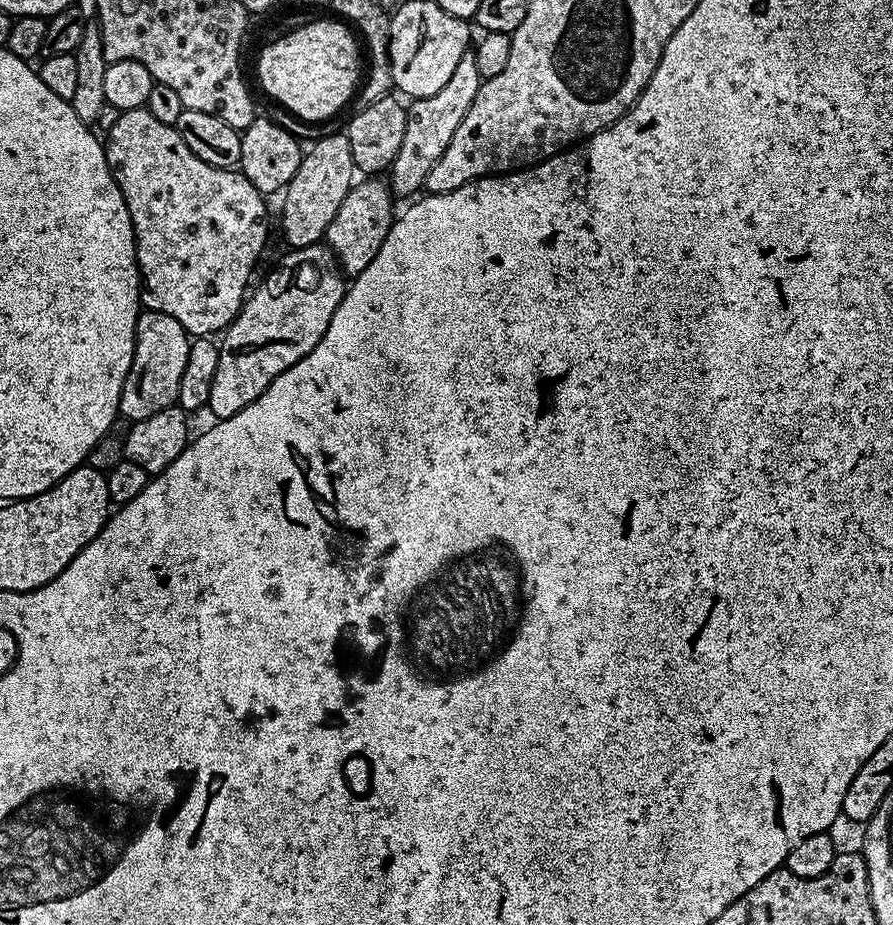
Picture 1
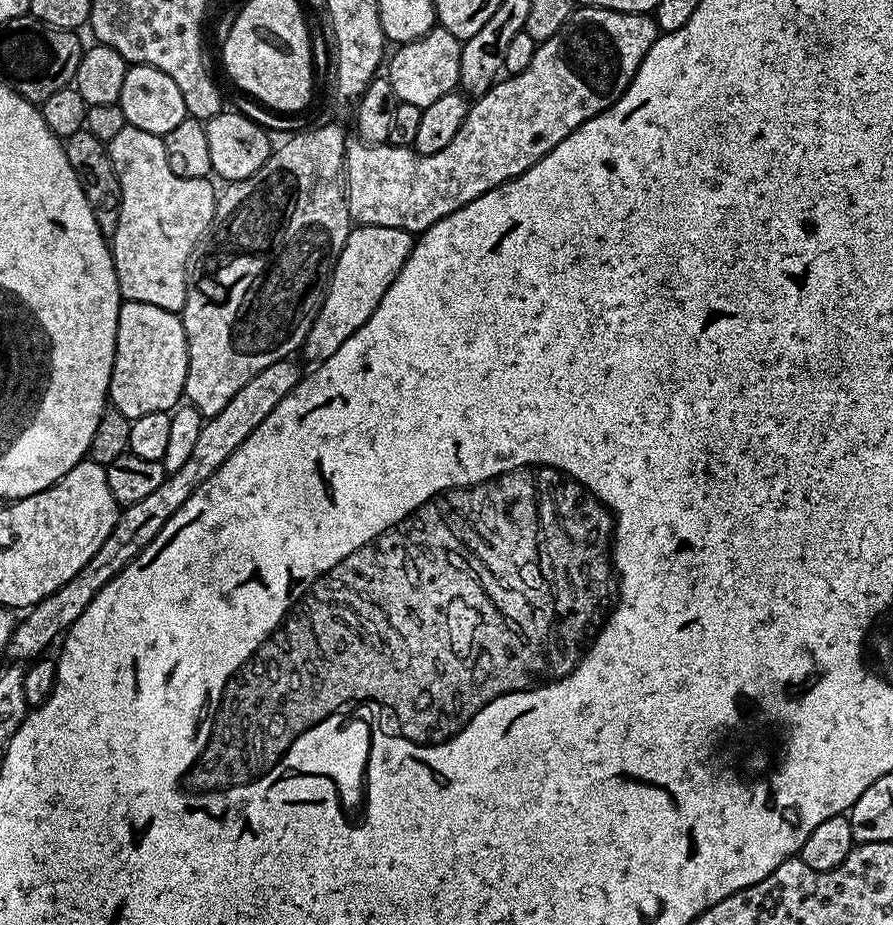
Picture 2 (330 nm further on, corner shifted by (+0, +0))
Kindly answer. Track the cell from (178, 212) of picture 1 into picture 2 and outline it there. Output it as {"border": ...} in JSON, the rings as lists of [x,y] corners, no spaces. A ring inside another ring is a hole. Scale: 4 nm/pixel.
{"border":[[[124,127],[107,143],[122,190],[118,230],[110,237],[112,261],[118,278],[120,295],[124,300],[146,302],[167,312],[183,313],[188,289],[188,260],[197,244],[212,225],[218,199],[218,188],[208,178],[178,178],[166,162],[163,136],[146,134],[146,130]]]}

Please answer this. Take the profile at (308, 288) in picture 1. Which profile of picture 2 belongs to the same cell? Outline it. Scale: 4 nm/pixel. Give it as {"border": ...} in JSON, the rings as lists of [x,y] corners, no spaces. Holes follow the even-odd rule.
{"border":[[[362,224],[353,227],[346,238],[346,246],[342,246],[342,254],[338,254],[338,262],[332,271],[332,283],[328,286],[328,294],[320,307],[318,318],[310,326],[310,334],[306,334],[302,356],[311,362],[319,362],[330,358],[370,314],[382,302],[382,294],[390,290],[394,278],[402,270],[406,258],[410,258],[413,233],[398,230],[394,226],[370,226]]]}

